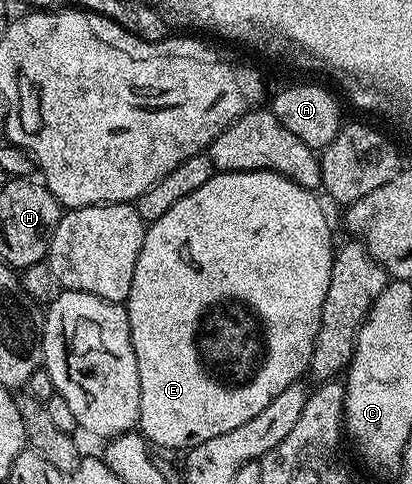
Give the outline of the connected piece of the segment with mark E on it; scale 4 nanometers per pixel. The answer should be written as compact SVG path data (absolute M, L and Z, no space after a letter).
M271 170L216 172L208 184L196 188L192 196L184 196L184 200L168 208L160 220L147 225L140 256L136 256L136 272L132 272L132 288L124 303L130 321L132 348L136 352L136 368L140 372L137 429L147 442L155 447L163 446L166 450L185 452L204 440L212 440L212 436L224 436L224 432L232 432L232 428L240 428L240 424L252 420L252 416L257 416L264 407L272 404L272 400L276 400L288 384L299 381L309 371L316 332L320 332L320 312L324 308L324 296L328 296L328 280L332 276L336 253L336 242L330 239L330 222L318 196L315 191L305 190L288 176Z

